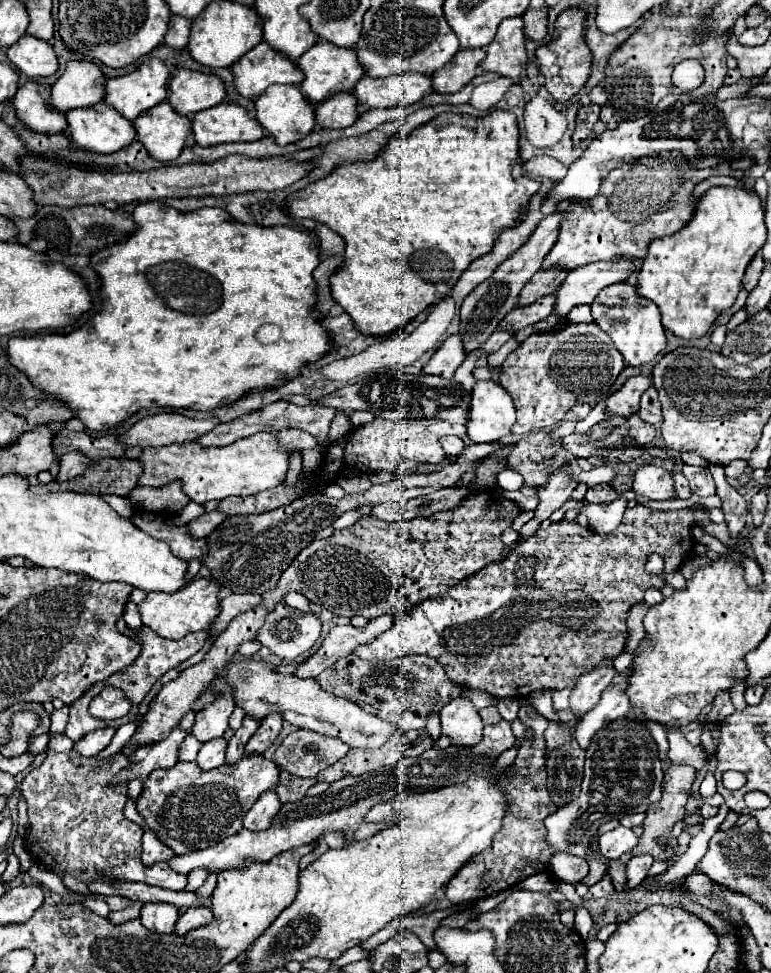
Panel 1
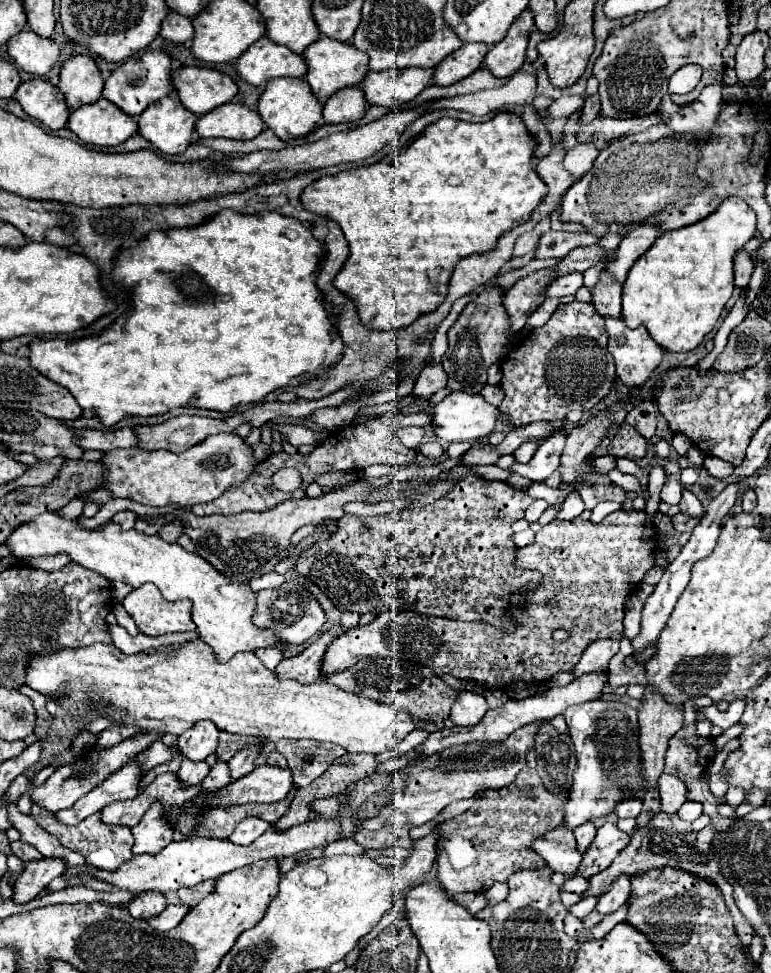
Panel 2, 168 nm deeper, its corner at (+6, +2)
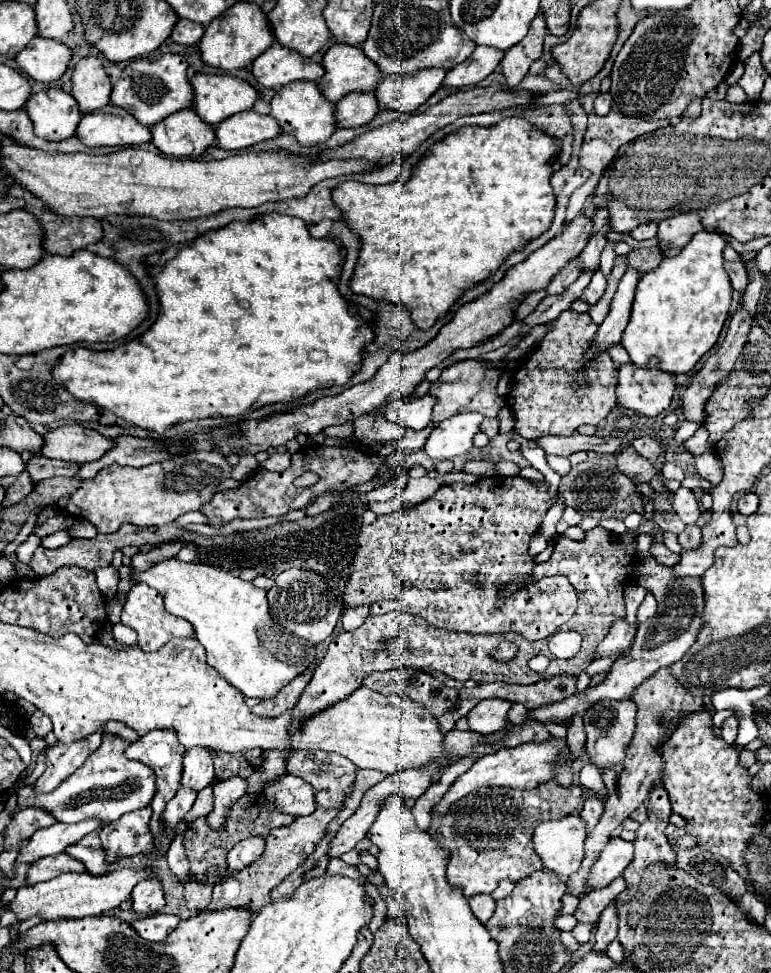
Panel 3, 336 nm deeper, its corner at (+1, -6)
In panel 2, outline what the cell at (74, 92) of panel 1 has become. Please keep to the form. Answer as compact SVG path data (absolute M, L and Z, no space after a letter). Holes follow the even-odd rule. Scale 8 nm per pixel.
M72 56L62 64L58 90L64 94L68 108L94 104L102 96L102 88L100 70L90 56Z

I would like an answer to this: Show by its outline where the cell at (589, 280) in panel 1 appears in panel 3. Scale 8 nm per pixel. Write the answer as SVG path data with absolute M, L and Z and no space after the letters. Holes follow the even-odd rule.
M695 212L689 214L677 214L669 216L659 222L659 240L663 246L683 248L697 232L703 230L703 224Z

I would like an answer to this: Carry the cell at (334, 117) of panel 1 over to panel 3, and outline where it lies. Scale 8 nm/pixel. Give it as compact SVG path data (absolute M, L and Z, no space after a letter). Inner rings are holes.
M351 92L337 102L337 126L357 128L369 124L379 112L379 102L373 92Z

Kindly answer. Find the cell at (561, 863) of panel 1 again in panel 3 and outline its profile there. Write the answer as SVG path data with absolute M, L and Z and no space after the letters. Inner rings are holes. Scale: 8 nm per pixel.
M569 814L559 820L545 820L535 828L535 850L547 870L557 872L567 880L579 870L583 860L583 842L587 836L587 822Z

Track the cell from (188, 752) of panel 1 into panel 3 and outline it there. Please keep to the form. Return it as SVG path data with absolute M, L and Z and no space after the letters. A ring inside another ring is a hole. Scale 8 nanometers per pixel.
M103 732L101 746L59 788L55 788L49 794L35 792L33 786L19 788L17 790L19 810L45 808L45 812L49 812L57 822L75 824L75 822L89 820L89 818L113 822L127 812L147 808L153 800L153 792L157 792L155 772L147 764L129 760L127 756L123 756L127 746L129 746L127 740L123 740L111 732Z

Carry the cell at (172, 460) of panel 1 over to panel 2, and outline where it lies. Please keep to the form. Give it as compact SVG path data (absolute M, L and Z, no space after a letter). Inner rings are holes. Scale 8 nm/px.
M238 434L208 436L208 440L202 440L180 454L168 450L144 452L142 448L112 450L106 452L102 462L108 468L104 486L112 490L114 498L130 498L150 506L178 504L186 508L220 498L230 486L246 484L258 464L254 448L248 446Z

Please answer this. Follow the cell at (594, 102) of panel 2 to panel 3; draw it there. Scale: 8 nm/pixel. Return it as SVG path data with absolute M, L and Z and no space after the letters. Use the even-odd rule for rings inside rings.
M597 94L597 98L595 98L595 114L597 114L597 116L609 114L611 106L613 106L611 94Z

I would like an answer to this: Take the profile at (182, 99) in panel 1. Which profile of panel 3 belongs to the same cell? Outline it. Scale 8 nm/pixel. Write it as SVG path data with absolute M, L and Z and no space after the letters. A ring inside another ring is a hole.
M195 74L191 84L195 88L193 110L213 126L233 114L251 110L255 100L261 98L249 82L227 74Z

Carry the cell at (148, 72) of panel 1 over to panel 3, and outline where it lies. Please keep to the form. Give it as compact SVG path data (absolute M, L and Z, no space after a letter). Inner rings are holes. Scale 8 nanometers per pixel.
M163 54L157 60L153 60L153 56L137 58L121 72L119 80L113 84L111 102L119 108L125 108L141 124L153 126L177 110L191 108L193 86L189 84L187 68L187 60L179 54Z

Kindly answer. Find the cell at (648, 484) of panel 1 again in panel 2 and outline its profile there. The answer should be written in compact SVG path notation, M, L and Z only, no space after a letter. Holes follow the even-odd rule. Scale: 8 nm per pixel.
M668 476L666 482L664 482L664 486L662 486L660 500L666 502L666 504L678 504L680 496L682 496L682 488L684 488L684 484L678 478Z

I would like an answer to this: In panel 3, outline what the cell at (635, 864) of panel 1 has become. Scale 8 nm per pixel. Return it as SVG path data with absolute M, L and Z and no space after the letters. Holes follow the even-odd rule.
M615 904L603 910L599 922L597 922L597 932L595 932L595 952L607 952L607 946L615 940L617 936L617 912Z

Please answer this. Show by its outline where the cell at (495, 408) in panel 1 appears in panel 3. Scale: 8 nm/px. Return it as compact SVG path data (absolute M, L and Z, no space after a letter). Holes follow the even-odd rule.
M465 412L443 420L449 422L449 430L443 426L435 428L423 446L425 454L431 460L449 460L467 454L473 446L473 436L479 432L481 420L483 416L479 412Z

